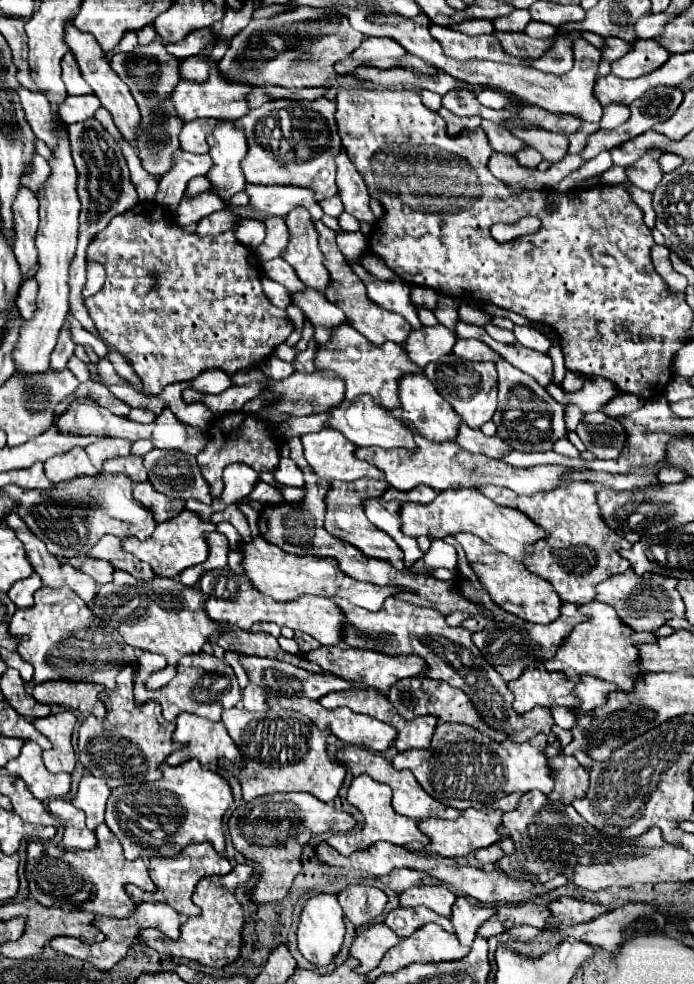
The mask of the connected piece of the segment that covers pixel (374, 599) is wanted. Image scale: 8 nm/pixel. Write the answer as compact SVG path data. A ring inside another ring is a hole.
M256 537L252 543L244 543L242 547L242 569L248 575L252 587L276 601L292 601L300 595L318 595L318 597L342 597L350 603L364 607L368 611L378 611L386 597L394 595L394 587L380 587L374 583L354 581L352 577L346 577L334 559L328 557L314 557L314 555L292 555L276 545L270 545L262 537Z

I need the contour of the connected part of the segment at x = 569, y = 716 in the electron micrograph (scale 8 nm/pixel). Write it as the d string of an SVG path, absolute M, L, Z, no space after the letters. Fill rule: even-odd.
M552 707L550 711L552 711L552 715L554 715L556 725L560 725L562 729L570 729L570 727L574 725L576 715L572 713L572 709L564 709L564 707Z

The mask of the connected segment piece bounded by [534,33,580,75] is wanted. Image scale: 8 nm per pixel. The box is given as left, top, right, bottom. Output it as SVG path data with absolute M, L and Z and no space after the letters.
M572 33L570 39L562 39L556 37L554 47L542 57L534 61L534 67L546 73L556 73L556 75L564 75L572 69L572 41L578 37L580 33Z

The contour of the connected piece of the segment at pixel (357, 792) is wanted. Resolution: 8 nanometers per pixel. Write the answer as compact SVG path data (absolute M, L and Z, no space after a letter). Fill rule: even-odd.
M358 775L352 779L350 789L348 789L348 803L352 803L356 809L362 811L364 815L364 827L362 831L356 833L340 833L340 835L332 835L326 843L332 845L338 853L342 855L350 855L358 849L366 849L368 845L376 843L376 841L388 841L394 845L406 845L410 841L420 841L422 845L426 845L426 835L422 835L422 831L416 827L416 821L404 815L398 815L392 805L390 805L390 787L384 783L378 783L374 779L370 779L368 775Z

